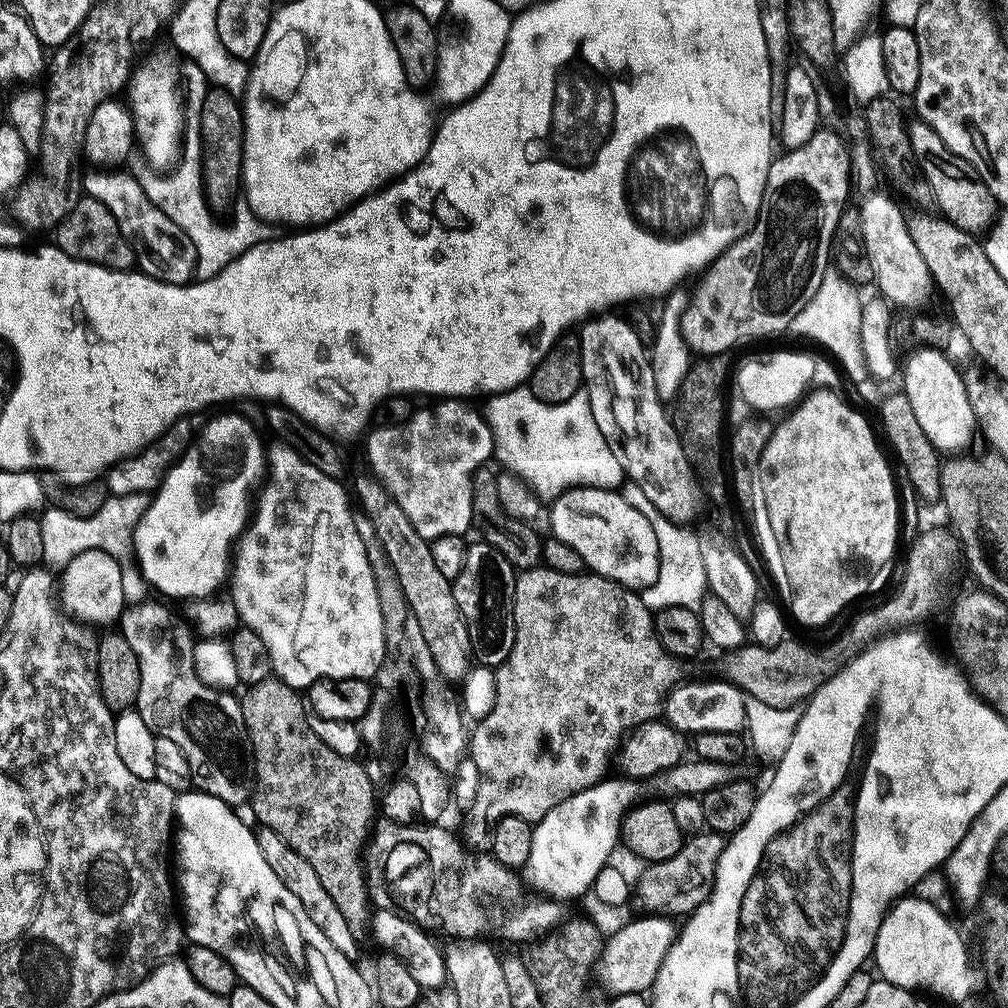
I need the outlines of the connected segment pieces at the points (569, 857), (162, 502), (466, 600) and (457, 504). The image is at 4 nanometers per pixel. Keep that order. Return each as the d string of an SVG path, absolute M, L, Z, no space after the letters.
M604 778L594 787L566 798L533 827L526 872L532 875L532 884L540 891L537 893L567 902L575 896L575 900L583 897L593 887L595 876L608 866L610 854L618 847L620 821L632 796L633 785L627 779L619 779Z
M244 416L214 417L194 436L183 456L164 475L164 481L149 499L148 509L132 535L131 551L134 556L136 552L138 572L145 585L149 589L157 588L162 595L173 596L176 600L200 602L215 597L212 595L223 586L224 579L225 584L229 579L234 545L250 524L254 493L261 487L265 476L266 444L264 446L260 441L255 426Z
M469 543L466 566L462 568L462 574L458 574L458 578L452 581L452 593L468 627L468 637L472 643L472 654L475 663L495 670L500 667L502 662L508 660L510 650L514 650L514 638L516 637L516 631L514 630L514 590L516 589L518 572L493 544L479 543Z
M444 398L433 408L424 408L413 411L412 417L401 424L391 424L389 428L373 427L367 433L368 436L368 462L372 475L377 476L386 486L386 490L394 498L394 502L398 502L398 506L402 506L402 510L406 510L406 518L410 518L410 523L414 526L414 530L418 530L418 534L422 534L422 538L429 542L442 538L443 536L464 536L467 528L473 527L472 518L472 478L477 472L485 467L484 464L494 456L494 443L492 440L492 427L489 426L487 419L483 415L480 416L471 408L471 403L465 402L460 398Z

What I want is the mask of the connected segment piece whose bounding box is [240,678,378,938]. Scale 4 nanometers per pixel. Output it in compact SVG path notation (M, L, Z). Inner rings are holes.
M269 678L251 685L247 689L248 692L242 696L240 700L240 709L244 715L244 725L248 731L248 737L252 743L252 753L256 759L256 783L258 787L255 789L254 795L250 801L250 809L261 821L263 827L268 828L274 834L278 834L278 838L282 838L288 843L297 854L302 858L306 858L306 862L310 862L310 866L314 866L314 874L318 874L318 882L322 882L326 894L330 894L330 898L334 898L334 906L338 906L338 910L342 910L342 918L346 918L346 926L350 926L350 934L354 934L358 938L363 937L363 932L367 933L370 928L370 921L374 916L374 908L370 903L369 885L370 880L366 875L366 860L360 855L365 855L366 845L369 843L370 837L373 835L372 819L378 816L378 792L375 792L374 782L368 776L367 767L359 759L350 756L339 756L334 754L334 750L330 750L330 746L326 746L326 742L322 742L322 738L318 738L318 734L314 734L314 730L310 730L310 722L308 721L310 712L306 707L306 700L297 689L291 688L288 683L279 678Z

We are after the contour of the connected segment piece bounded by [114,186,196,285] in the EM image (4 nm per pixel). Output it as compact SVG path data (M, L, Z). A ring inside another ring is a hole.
M142 186L136 188L136 196L124 196L124 200L116 200L120 208L116 208L114 216L122 234L134 250L139 271L167 284L189 283L196 270L194 242L190 242L183 230L166 213L158 210L150 198L140 196L140 191Z

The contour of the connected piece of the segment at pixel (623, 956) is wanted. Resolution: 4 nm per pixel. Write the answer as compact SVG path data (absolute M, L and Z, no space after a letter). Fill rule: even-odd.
M644 914L641 920L630 919L607 937L602 953L604 976L616 994L647 993L655 985L656 976L668 959L678 939L678 928L667 916Z

